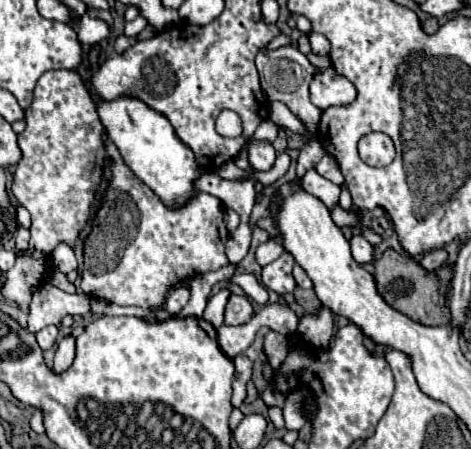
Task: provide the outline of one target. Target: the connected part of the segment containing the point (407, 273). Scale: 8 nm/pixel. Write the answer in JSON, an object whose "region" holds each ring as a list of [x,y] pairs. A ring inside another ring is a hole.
{"region":[[[385,250],[383,256],[373,262],[373,266],[377,292],[391,308],[421,324],[447,324],[451,320],[449,308],[445,304],[445,288],[453,276],[453,270],[449,266],[427,272],[425,268],[421,268],[421,264],[413,262],[409,256],[397,254],[395,250]]]}

